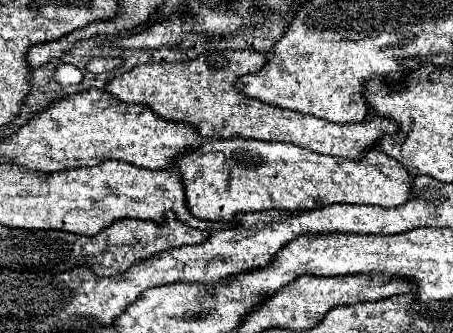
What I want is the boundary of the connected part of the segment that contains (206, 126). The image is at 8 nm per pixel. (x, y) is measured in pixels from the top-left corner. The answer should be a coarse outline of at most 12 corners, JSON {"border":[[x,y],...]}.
{"border":[[209,50],[107,82],[121,102],[243,136],[357,158],[387,118],[333,124],[239,94],[267,56]]}

